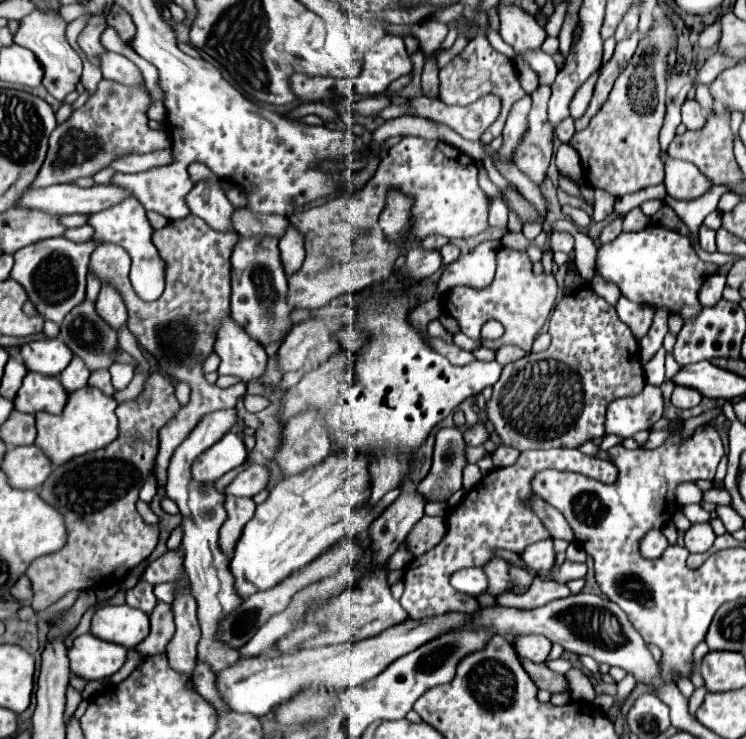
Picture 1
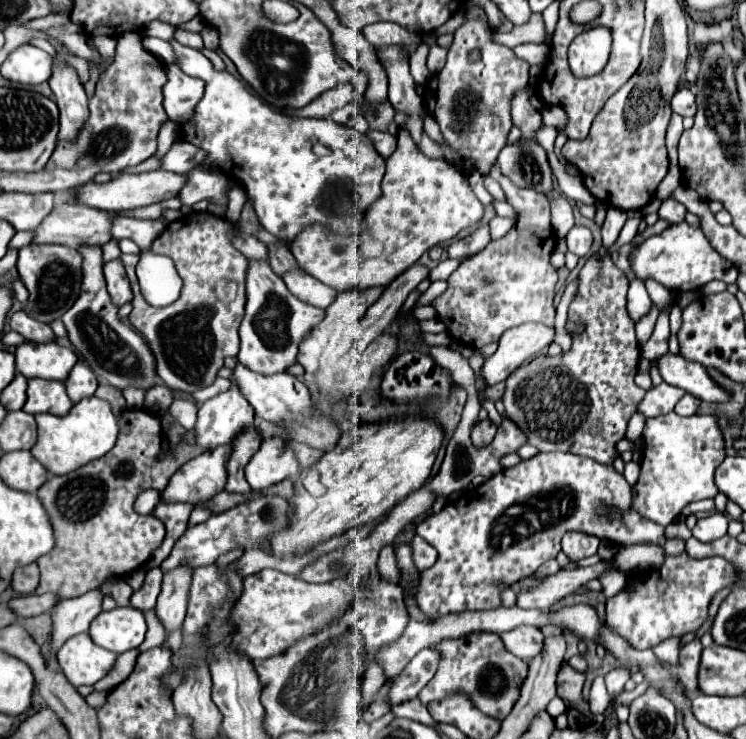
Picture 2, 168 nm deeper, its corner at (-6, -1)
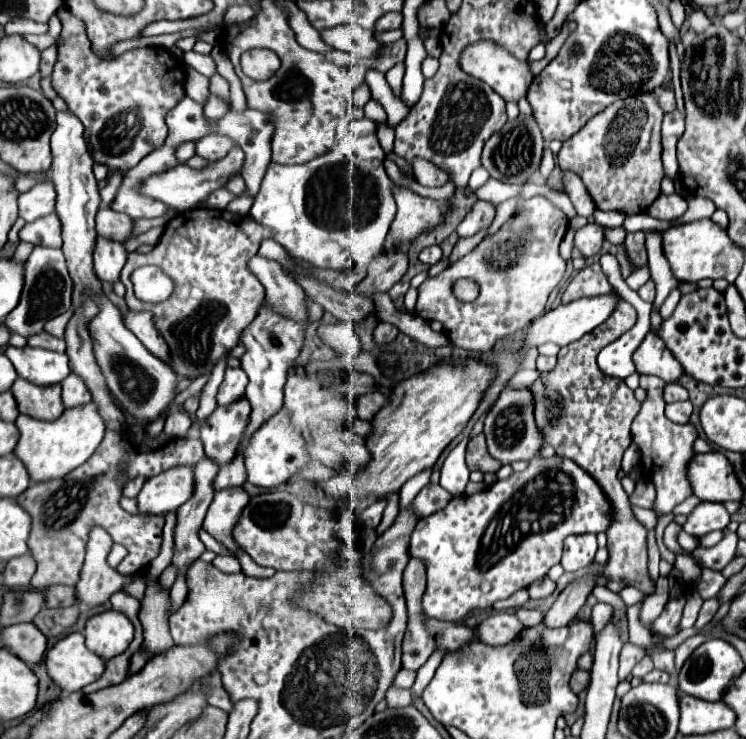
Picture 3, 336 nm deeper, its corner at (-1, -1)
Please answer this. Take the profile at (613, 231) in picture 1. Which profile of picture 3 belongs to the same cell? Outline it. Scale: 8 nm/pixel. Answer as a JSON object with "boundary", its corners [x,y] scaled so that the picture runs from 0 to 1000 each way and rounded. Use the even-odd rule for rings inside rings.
{"boundary":[[[926,264],[924,269],[924,283],[916,294],[910,294],[908,299],[910,302],[924,302],[924,299],[932,299],[932,296],[942,296],[942,294],[953,294],[956,286],[961,283],[950,269],[942,269],[942,267],[932,267]]]}

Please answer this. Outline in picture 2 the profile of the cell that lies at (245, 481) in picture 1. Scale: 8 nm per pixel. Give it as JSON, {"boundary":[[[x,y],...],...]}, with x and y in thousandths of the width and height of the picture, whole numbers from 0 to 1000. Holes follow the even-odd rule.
{"boundary":[[[359,594],[349,602],[349,608],[340,613],[340,618],[332,624],[330,629],[330,651],[335,654],[335,659],[340,664],[370,656],[375,651],[381,651],[383,645],[394,645],[399,640],[399,621],[394,618],[394,613],[389,608],[381,605],[378,594]]]}

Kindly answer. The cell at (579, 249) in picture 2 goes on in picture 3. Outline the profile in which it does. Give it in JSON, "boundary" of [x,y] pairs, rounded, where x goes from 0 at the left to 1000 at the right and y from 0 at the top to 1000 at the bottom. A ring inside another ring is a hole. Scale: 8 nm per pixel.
{"boundary":[[[798,302],[779,307],[771,318],[771,334],[779,337],[784,348],[800,345],[808,334],[808,326],[811,326],[811,313],[806,304],[798,304]]]}

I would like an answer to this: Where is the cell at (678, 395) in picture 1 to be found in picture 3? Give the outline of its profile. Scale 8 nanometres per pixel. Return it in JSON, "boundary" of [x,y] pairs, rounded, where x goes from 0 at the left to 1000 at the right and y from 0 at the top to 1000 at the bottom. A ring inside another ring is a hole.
{"boundary":[[[908,543],[908,545],[894,545],[891,551],[891,562],[902,570],[902,572],[924,572],[929,548],[926,543]]]}

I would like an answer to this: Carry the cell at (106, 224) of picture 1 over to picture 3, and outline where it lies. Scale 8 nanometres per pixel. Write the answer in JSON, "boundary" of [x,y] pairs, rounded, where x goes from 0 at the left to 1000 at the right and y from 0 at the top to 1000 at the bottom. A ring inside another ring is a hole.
{"boundary":[[[186,361],[178,367],[176,380],[181,386],[181,399],[189,407],[216,410],[232,396],[232,380],[210,361]]]}

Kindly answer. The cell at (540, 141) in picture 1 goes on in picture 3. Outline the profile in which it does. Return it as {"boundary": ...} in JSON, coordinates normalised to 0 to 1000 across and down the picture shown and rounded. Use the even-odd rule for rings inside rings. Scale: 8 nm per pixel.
{"boundary":[[[642,55],[642,58],[634,58],[634,61],[626,61],[615,77],[615,91],[637,104],[637,107],[645,107],[650,110],[653,115],[658,115],[672,131],[677,131],[680,137],[690,134],[696,137],[696,131],[706,129],[709,123],[709,112],[714,110],[714,101],[712,101],[712,93],[709,93],[709,85],[706,83],[698,83],[693,77],[688,77],[677,64],[672,64],[669,58],[664,55]]]}

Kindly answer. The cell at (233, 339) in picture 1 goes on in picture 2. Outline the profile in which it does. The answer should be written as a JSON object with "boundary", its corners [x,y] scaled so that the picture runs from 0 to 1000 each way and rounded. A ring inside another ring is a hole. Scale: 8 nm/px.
{"boundary":[[[319,491],[314,497],[311,513],[316,516],[316,521],[319,521],[322,532],[330,537],[330,543],[340,551],[343,562],[349,562],[351,567],[367,570],[367,572],[383,572],[391,594],[397,594],[402,599],[413,599],[416,605],[424,605],[429,610],[445,608],[450,602],[450,597],[456,594],[453,575],[445,572],[442,567],[434,567],[429,559],[421,559],[410,521],[405,516],[399,516],[394,507],[386,507],[386,505],[349,507],[349,505],[332,499],[330,494]]]}

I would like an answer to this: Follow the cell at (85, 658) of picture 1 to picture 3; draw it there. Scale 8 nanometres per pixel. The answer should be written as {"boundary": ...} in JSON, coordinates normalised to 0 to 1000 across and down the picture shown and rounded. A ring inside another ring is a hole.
{"boundary":[[[92,857],[63,881],[60,905],[76,930],[101,938],[138,913],[141,894],[114,876],[109,857]]]}

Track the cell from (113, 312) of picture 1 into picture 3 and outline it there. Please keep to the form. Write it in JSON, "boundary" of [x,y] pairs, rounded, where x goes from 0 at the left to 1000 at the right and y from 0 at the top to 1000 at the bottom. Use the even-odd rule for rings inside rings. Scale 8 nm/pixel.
{"boundary":[[[130,321],[127,337],[125,337],[125,364],[133,378],[154,383],[160,378],[160,369],[168,353],[170,353],[170,340],[165,329]]]}

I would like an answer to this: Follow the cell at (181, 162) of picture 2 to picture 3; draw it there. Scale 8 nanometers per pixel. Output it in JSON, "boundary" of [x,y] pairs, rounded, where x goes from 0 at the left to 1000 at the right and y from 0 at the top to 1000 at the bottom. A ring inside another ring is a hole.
{"boundary":[[[277,183],[264,191],[264,210],[269,210],[277,218],[291,218],[291,215],[302,212],[312,199],[318,199],[318,194],[307,185]]]}

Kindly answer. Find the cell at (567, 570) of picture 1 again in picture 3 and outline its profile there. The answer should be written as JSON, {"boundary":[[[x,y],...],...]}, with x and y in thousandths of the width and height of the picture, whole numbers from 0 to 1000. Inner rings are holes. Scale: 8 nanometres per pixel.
{"boundary":[[[838,794],[830,805],[832,805],[832,811],[838,813],[840,821],[843,819],[851,819],[854,813],[862,813],[862,802],[857,797],[851,797],[851,794]]]}

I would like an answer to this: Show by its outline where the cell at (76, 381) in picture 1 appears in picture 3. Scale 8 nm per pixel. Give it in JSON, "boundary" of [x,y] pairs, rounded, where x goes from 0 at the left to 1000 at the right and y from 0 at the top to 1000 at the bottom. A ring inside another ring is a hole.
{"boundary":[[[92,507],[82,521],[84,521],[84,548],[90,553],[92,551],[106,551],[106,548],[114,548],[114,545],[122,543],[119,526],[101,507]]]}

